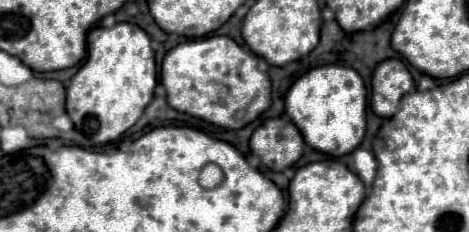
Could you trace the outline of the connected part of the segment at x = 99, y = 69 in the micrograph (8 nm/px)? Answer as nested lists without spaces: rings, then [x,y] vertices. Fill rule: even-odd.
[[[116,23],[114,27],[94,27],[88,33],[88,59],[72,77],[66,89],[66,111],[74,127],[94,143],[116,141],[144,113],[154,97],[156,61],[150,37],[132,23]]]

